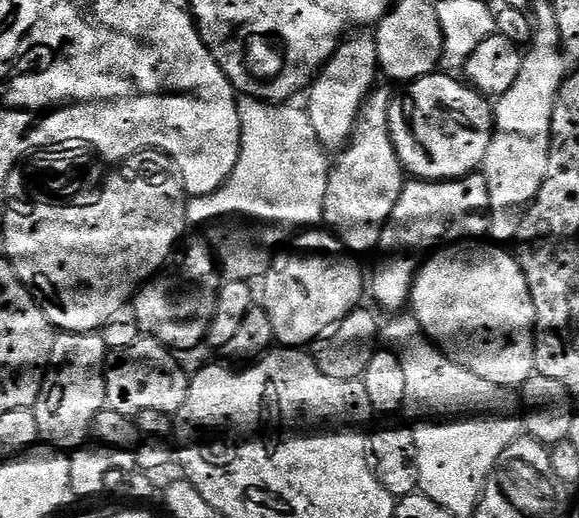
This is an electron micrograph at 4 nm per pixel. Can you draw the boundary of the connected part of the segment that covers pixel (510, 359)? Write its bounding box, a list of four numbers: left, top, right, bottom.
[411,244,537,388]

